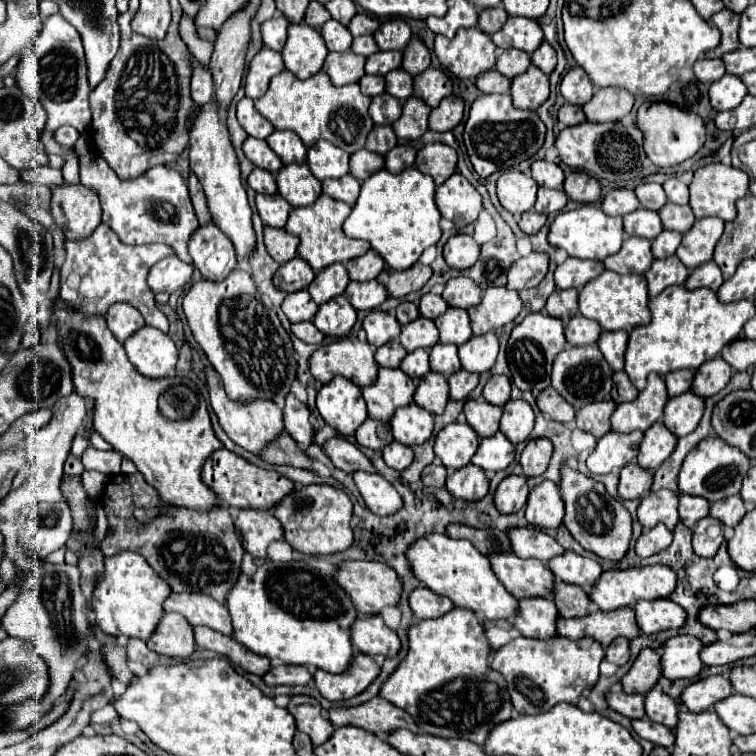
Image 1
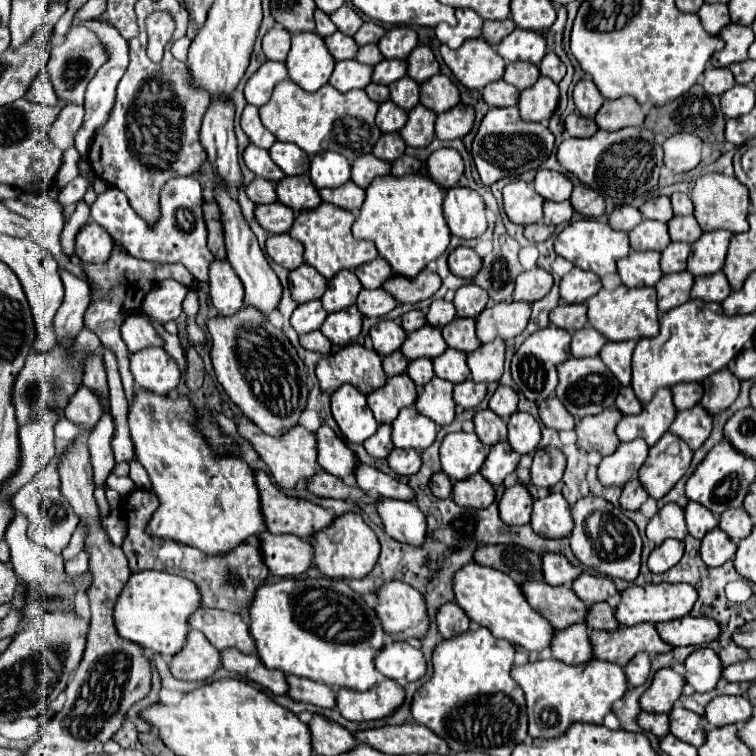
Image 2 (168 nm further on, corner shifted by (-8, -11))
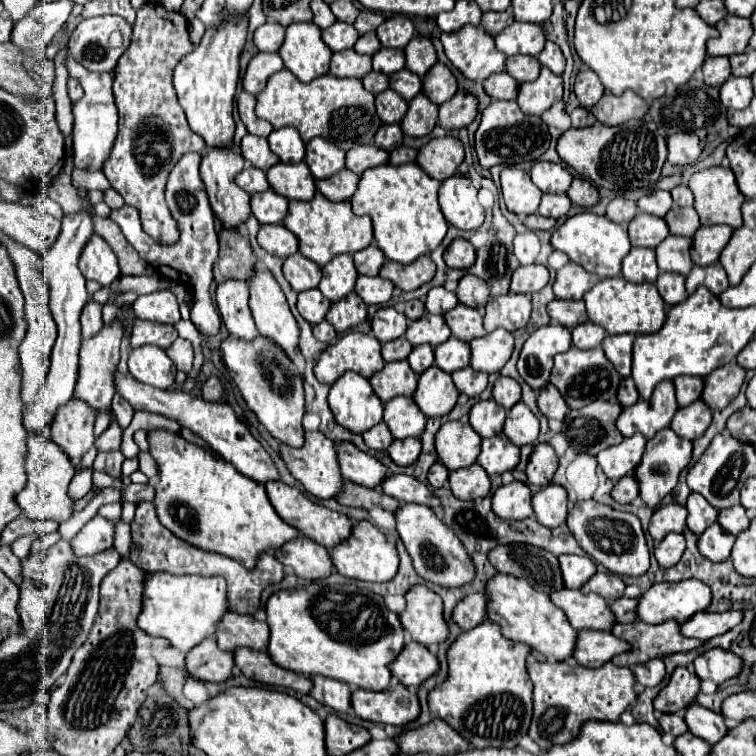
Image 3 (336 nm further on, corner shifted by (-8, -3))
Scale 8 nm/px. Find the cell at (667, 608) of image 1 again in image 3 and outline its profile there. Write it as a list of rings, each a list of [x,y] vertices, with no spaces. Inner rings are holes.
[[[728,610],[720,614],[698,612],[696,616],[692,616],[692,620],[688,620],[688,624],[680,624],[680,632],[688,638],[708,640],[732,630],[740,622],[742,622],[742,612],[738,610]]]

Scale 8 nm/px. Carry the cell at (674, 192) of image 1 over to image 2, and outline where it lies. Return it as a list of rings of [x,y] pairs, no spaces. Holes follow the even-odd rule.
[[[672,194],[672,206],[674,206],[674,214],[682,214],[682,216],[692,214],[694,210],[688,194]]]

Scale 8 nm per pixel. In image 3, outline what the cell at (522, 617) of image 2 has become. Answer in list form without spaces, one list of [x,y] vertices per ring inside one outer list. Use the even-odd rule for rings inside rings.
[[[502,572],[488,580],[484,592],[488,596],[488,620],[496,622],[506,638],[528,644],[548,660],[568,660],[572,656],[578,632],[568,624],[566,614],[552,604],[548,594],[536,592],[526,580],[516,580],[516,576],[504,576]]]

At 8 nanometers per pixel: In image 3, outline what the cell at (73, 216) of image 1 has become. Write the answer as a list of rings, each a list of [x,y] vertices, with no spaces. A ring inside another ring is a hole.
[[[94,234],[92,240],[88,240],[88,246],[84,246],[78,266],[84,278],[96,280],[102,286],[112,284],[120,276],[116,254],[112,252],[110,244],[98,234]]]

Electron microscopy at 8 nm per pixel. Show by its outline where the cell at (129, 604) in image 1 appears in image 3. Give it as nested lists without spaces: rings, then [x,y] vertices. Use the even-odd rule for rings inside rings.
[[[152,572],[144,580],[144,604],[136,624],[146,634],[166,638],[180,652],[188,652],[204,638],[214,636],[216,624],[226,610],[226,582],[222,578]]]

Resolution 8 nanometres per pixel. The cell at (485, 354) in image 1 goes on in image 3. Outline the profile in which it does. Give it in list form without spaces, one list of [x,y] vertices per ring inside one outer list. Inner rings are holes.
[[[496,328],[494,332],[476,338],[470,342],[472,348],[472,368],[476,372],[500,372],[502,366],[508,362],[512,348],[514,348],[514,338],[508,330]]]

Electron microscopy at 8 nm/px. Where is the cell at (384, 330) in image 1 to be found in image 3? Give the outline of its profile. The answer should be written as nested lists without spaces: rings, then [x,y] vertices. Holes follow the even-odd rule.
[[[392,306],[380,308],[372,318],[372,330],[380,344],[386,344],[390,340],[404,336],[406,324],[408,324],[408,318]]]

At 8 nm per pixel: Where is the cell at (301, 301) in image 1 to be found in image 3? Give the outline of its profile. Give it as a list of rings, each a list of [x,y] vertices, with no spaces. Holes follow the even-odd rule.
[[[312,288],[312,290],[306,290],[306,292],[298,294],[298,312],[312,326],[324,320],[330,304],[332,302],[328,298],[324,298],[318,288]]]

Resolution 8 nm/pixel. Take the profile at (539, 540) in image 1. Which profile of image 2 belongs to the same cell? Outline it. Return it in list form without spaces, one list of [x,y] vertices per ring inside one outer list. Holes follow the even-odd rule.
[[[544,554],[544,580],[550,586],[570,586],[584,570],[572,566],[562,554]]]

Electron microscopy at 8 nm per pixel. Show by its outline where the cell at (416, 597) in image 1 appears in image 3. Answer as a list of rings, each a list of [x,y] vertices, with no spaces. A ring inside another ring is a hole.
[[[470,594],[454,606],[452,620],[462,630],[476,628],[486,618],[486,594]]]

